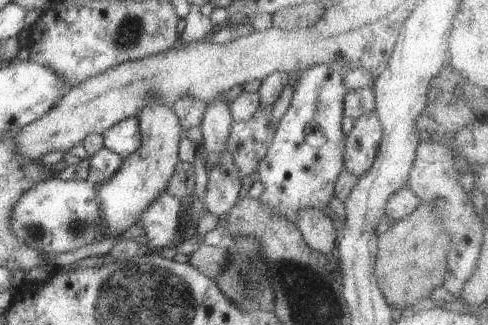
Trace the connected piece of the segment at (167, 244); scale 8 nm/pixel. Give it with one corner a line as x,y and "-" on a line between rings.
167,190
144,208
136,225
144,229
154,250
177,248
187,238
182,226
182,204

